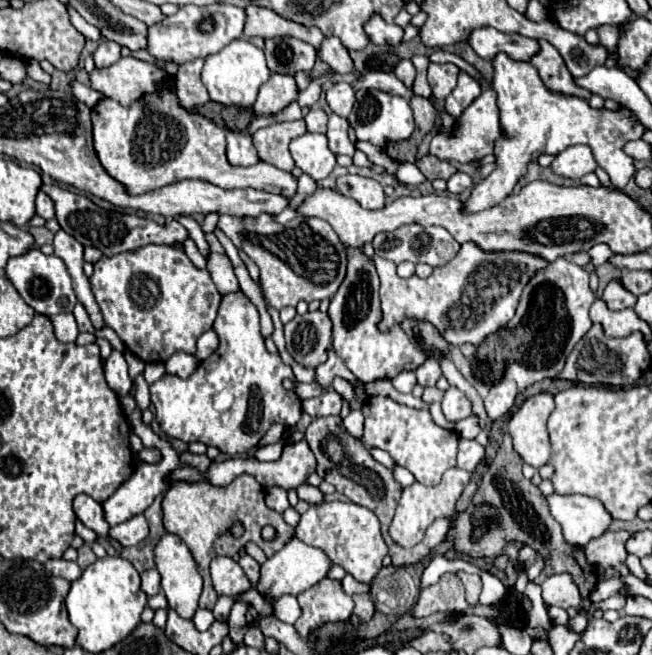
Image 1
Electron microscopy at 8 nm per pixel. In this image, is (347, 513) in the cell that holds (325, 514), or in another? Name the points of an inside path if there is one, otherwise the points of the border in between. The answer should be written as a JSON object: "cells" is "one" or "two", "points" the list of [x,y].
{"cells":"one","points":[[335,510]]}

